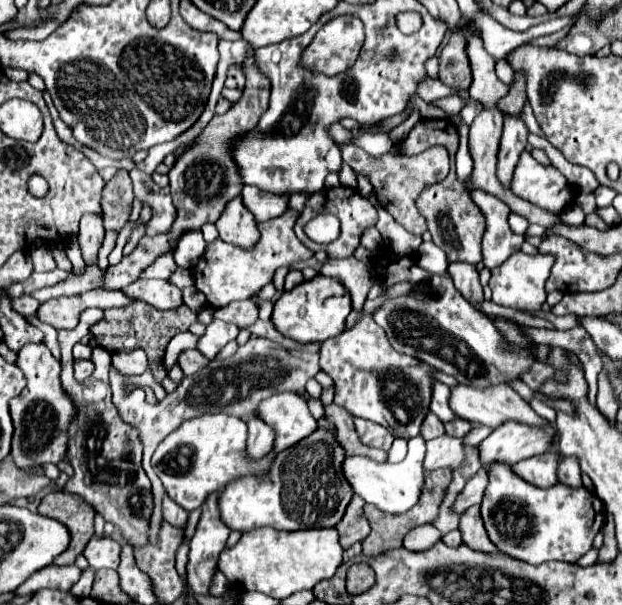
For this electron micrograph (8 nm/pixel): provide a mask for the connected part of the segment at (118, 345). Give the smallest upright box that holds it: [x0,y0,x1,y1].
[91,302,197,384]

